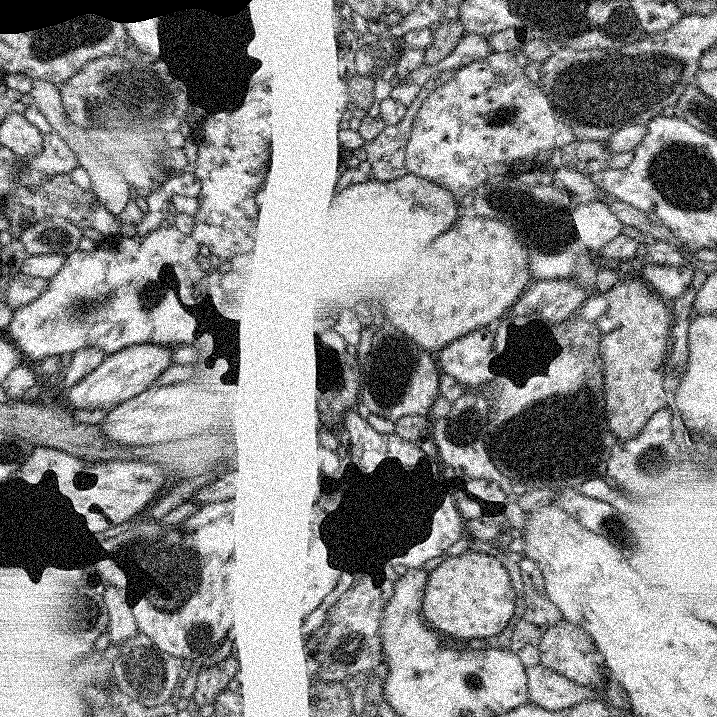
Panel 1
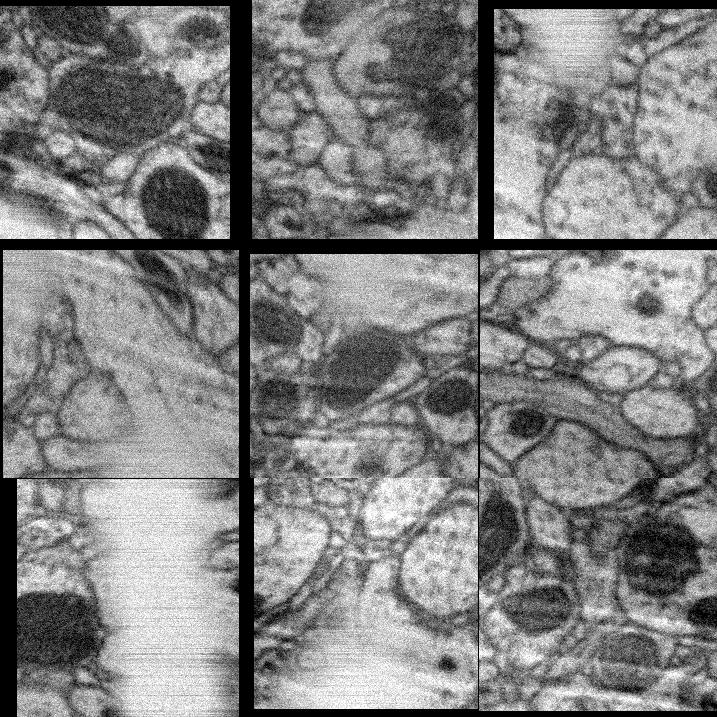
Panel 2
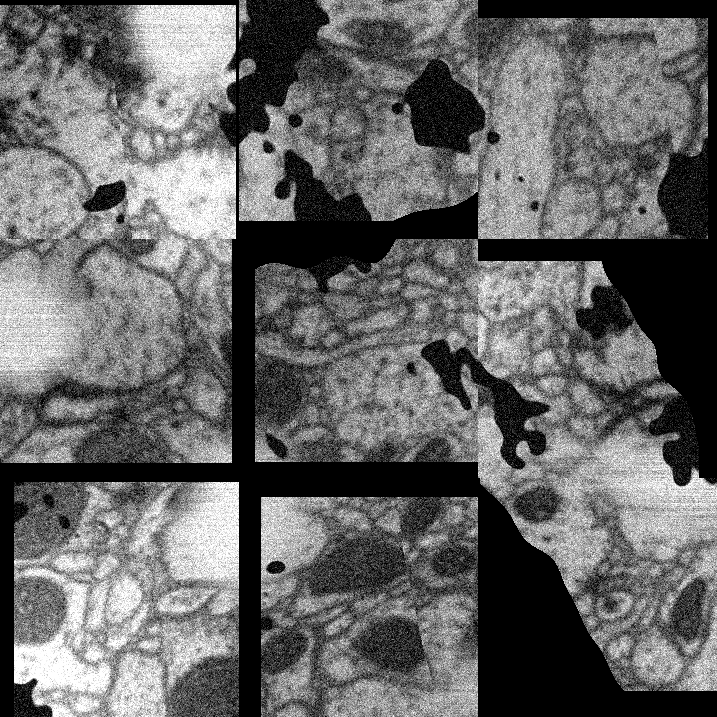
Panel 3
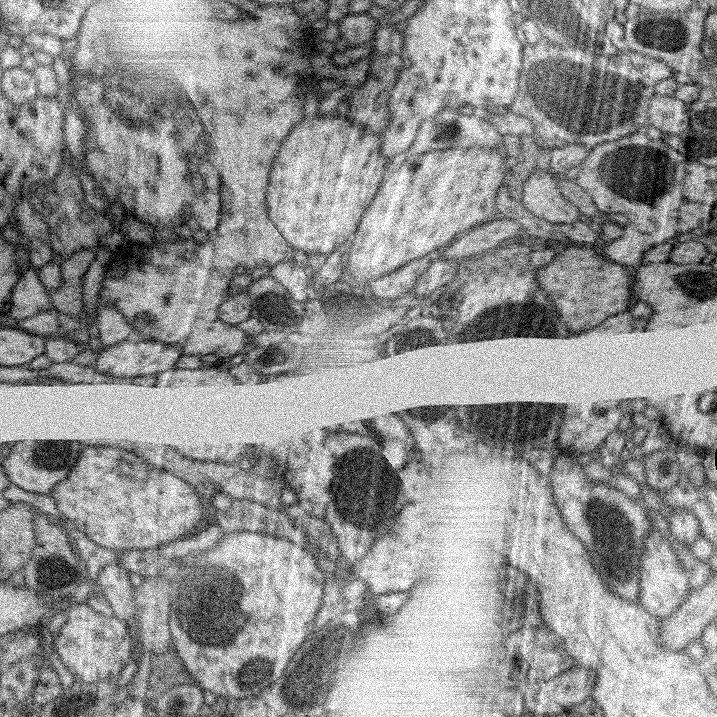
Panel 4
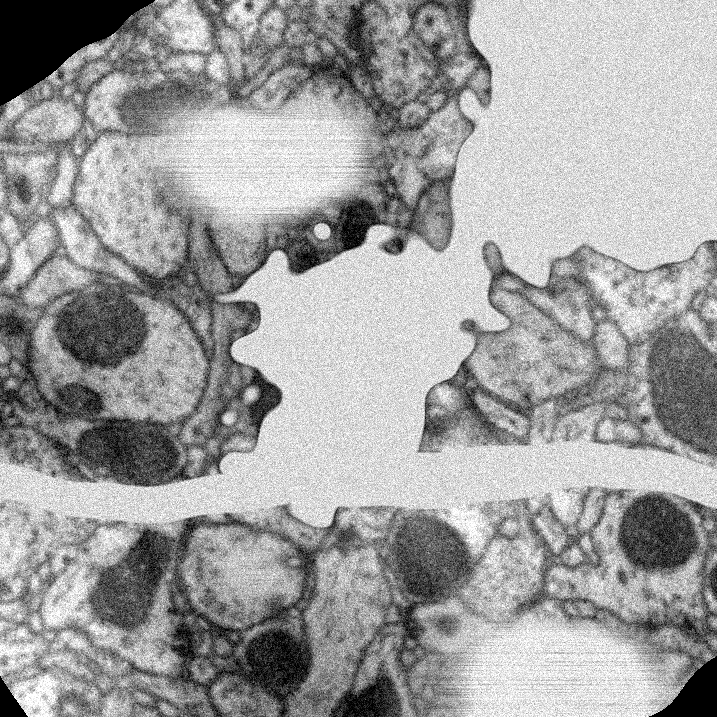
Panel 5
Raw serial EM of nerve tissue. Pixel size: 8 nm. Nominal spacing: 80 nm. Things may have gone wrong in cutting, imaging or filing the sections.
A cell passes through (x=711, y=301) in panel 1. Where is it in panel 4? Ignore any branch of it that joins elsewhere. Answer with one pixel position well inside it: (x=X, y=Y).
(x=691, y=253)

